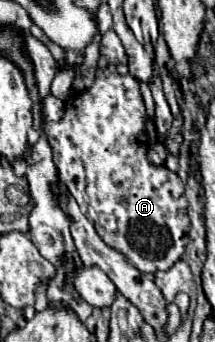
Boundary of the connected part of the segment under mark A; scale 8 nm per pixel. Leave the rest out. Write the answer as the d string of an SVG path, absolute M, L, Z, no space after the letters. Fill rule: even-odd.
M106 67L96 69L96 79L90 89L84 89L68 99L62 119L58 123L44 123L46 139L52 147L54 165L64 179L68 191L76 197L76 191L90 197L88 219L94 223L100 239L120 251L126 261L142 273L168 271L184 253L190 237L188 199L184 195L184 183L168 167L156 167L148 161L148 139L144 133L146 109L140 93L140 83L130 75L112 73Z

